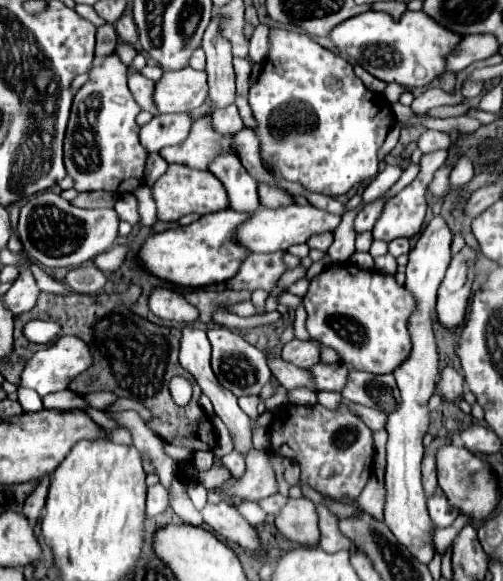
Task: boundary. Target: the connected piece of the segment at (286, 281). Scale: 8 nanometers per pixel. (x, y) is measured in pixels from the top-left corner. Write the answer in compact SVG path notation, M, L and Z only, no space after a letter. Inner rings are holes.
M301 265L292 270L286 271L280 278L273 292L269 293L269 296L279 295L284 289L290 287L294 282L303 278L306 275L306 272L307 270L304 269Z

